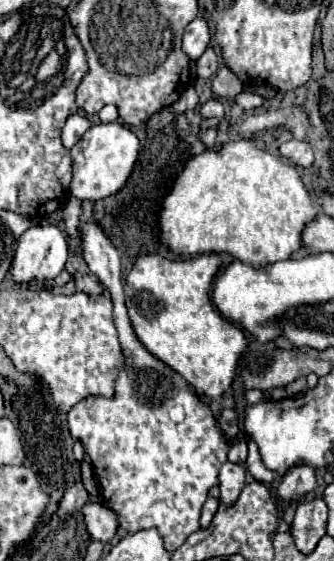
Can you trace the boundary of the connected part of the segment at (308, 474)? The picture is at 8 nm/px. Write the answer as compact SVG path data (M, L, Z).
M294 466L288 470L288 474L282 478L278 486L278 496L284 502L298 502L308 492L316 488L316 472L310 466Z

